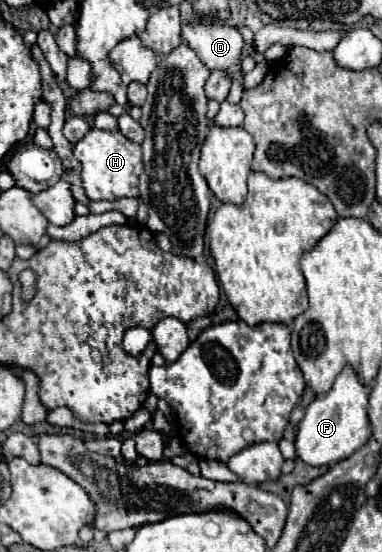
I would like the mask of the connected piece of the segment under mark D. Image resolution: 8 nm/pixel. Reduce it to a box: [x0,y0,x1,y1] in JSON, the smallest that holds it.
[183,21,245,79]

